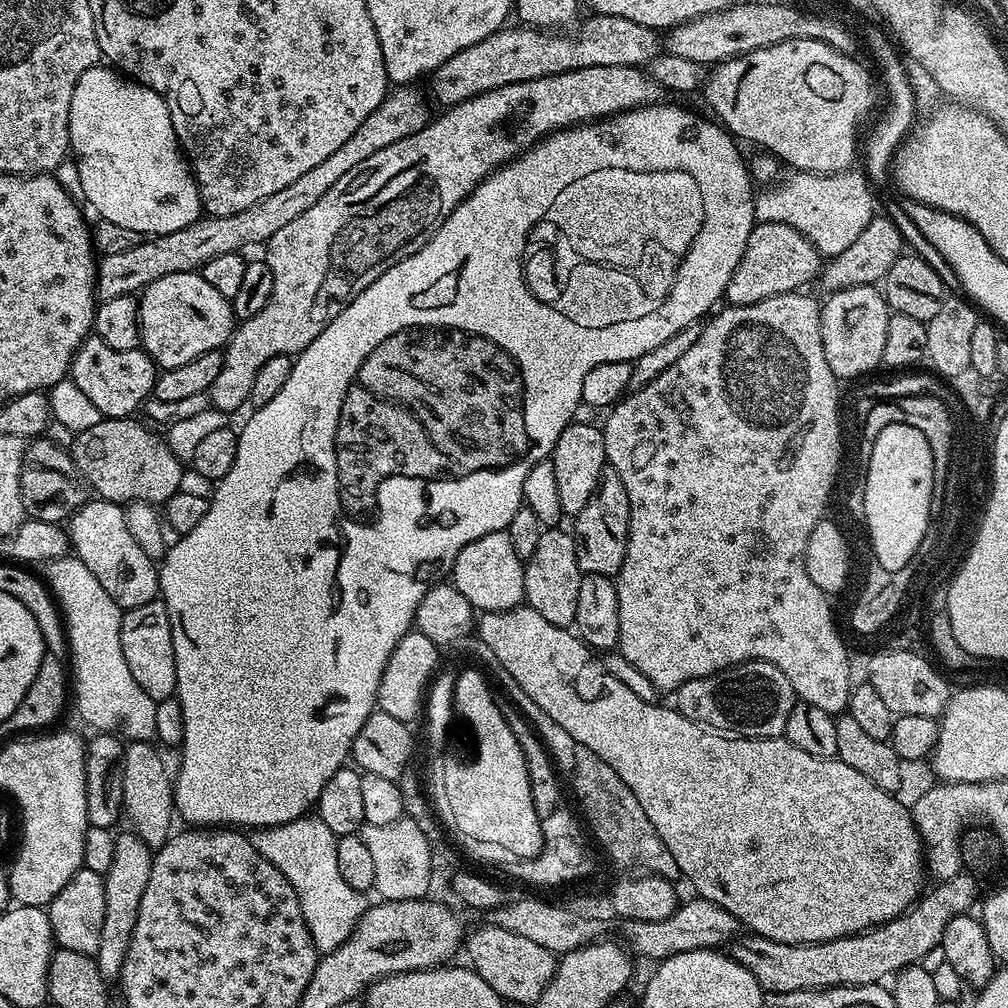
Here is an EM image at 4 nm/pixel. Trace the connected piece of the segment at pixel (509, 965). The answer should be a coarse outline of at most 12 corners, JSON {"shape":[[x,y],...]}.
{"shape":[[495,922],[466,936],[467,963],[505,1002],[535,1005],[557,953]]}

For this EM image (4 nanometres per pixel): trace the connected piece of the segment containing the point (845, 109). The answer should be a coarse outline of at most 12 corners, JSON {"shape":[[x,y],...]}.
{"shape":[[787,40],[711,65],[711,115],[797,172],[847,172],[876,92]]}

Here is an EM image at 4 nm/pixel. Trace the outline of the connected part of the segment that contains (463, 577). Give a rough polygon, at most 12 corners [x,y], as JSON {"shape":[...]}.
{"shape":[[508,531],[462,546],[450,583],[480,612],[525,603]]}

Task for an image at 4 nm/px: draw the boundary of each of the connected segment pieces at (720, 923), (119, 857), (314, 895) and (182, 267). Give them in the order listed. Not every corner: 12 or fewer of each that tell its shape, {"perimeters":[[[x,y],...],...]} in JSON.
{"perimeters":[[[693,895],[662,922],[625,920],[623,943],[651,962],[721,949],[741,935],[730,910]],[[117,831],[103,877],[106,918],[94,957],[115,981],[138,922],[154,855]],[[315,814],[250,839],[298,894],[317,953],[349,940],[365,893]],[[416,86],[393,87],[334,150],[238,214],[101,255],[97,297],[243,253],[306,214],[342,174],[426,127]]]}

